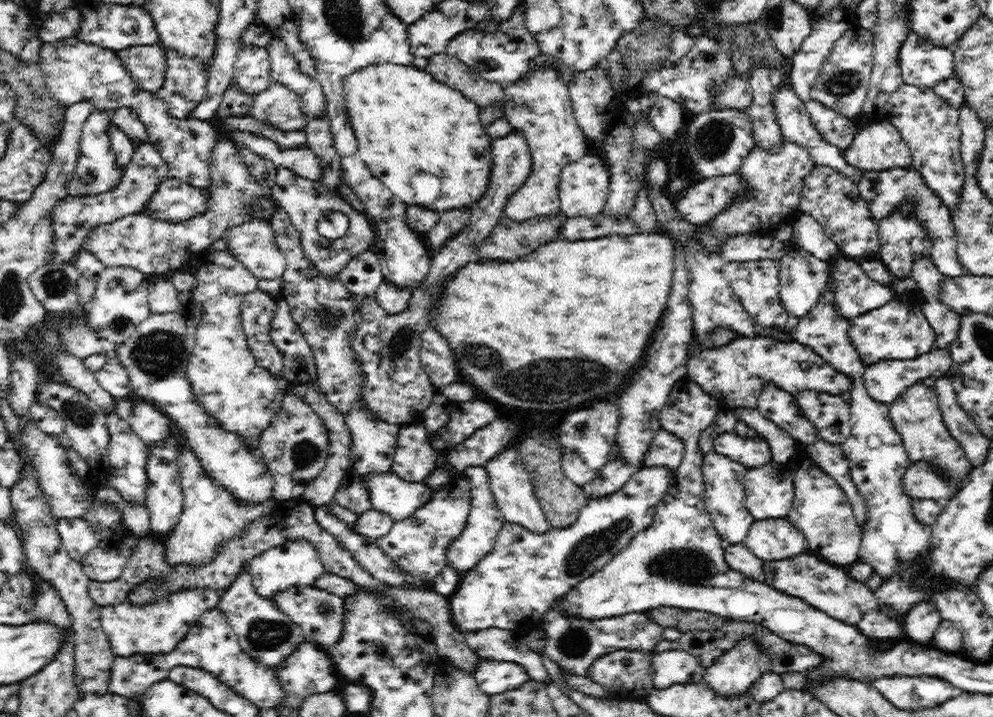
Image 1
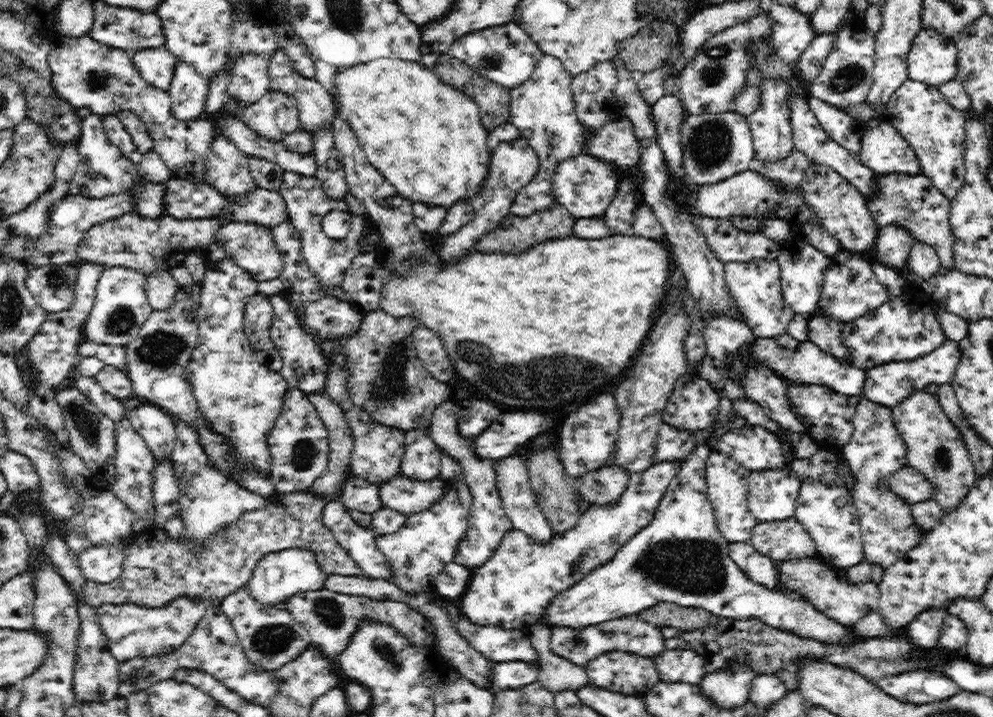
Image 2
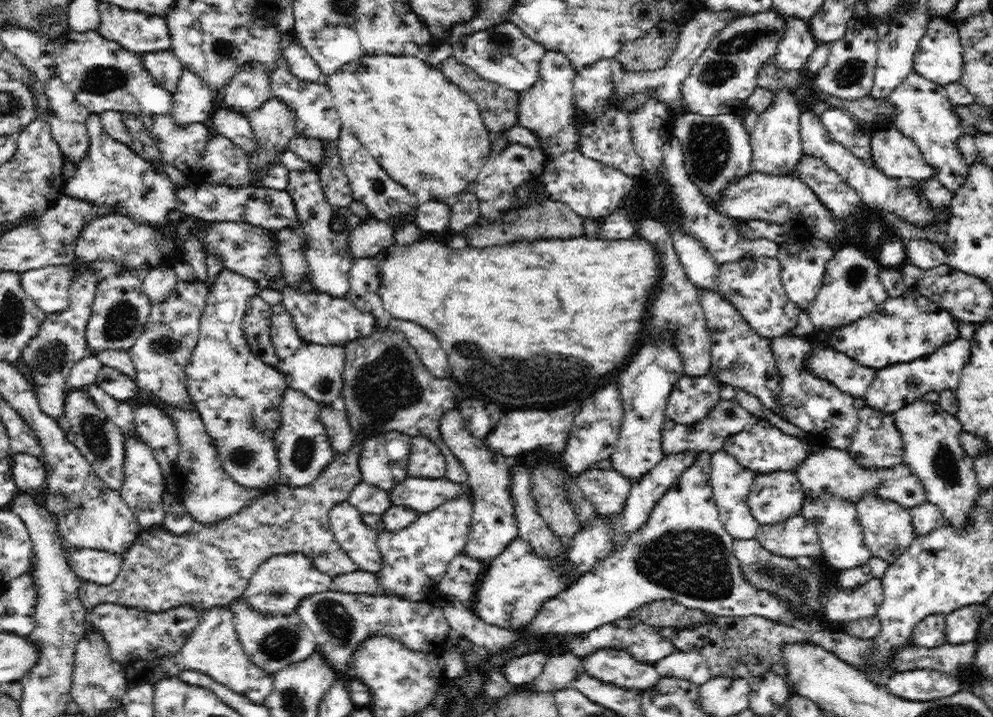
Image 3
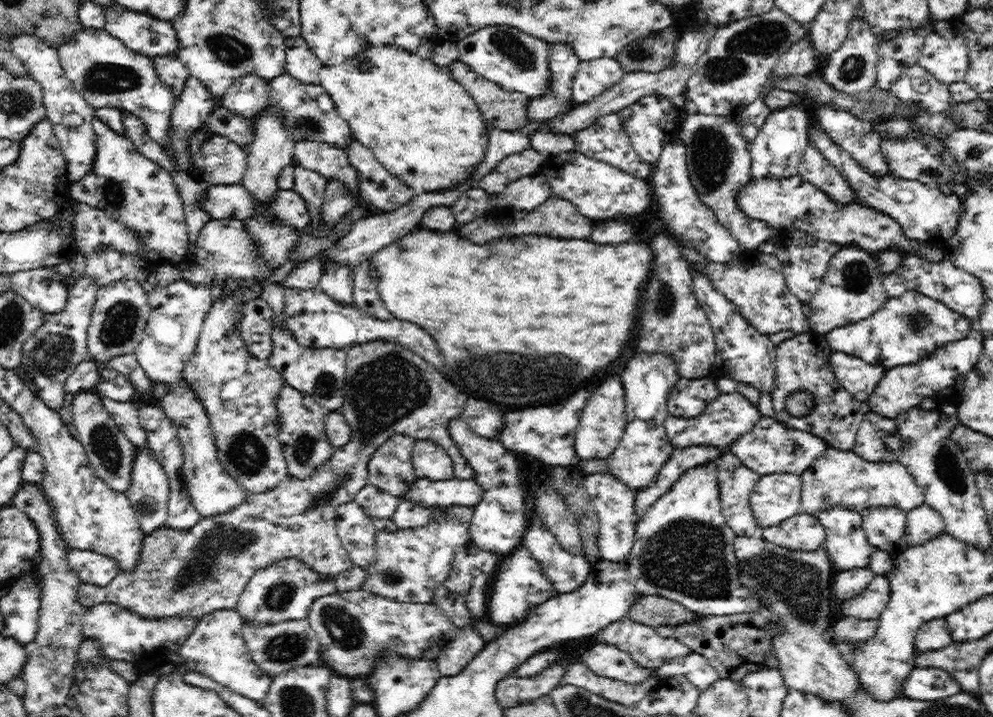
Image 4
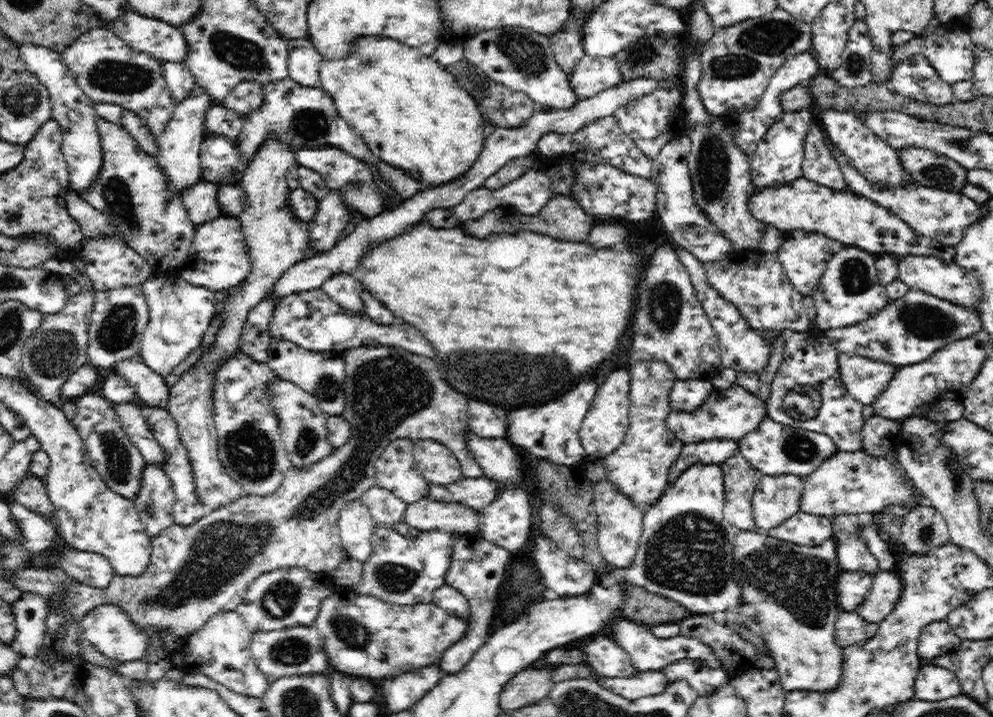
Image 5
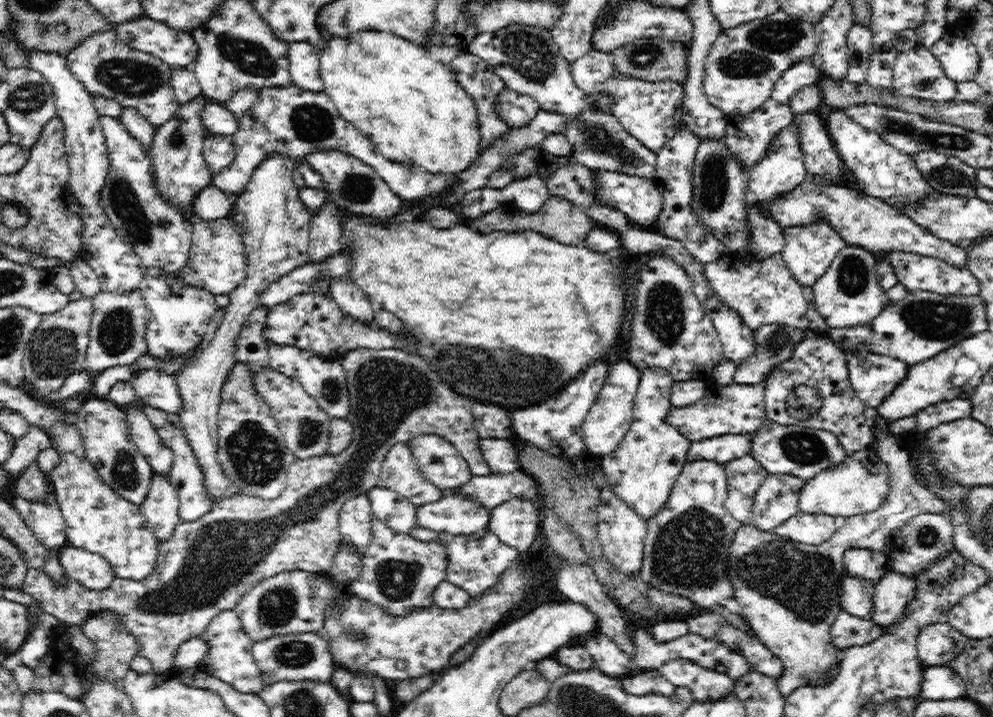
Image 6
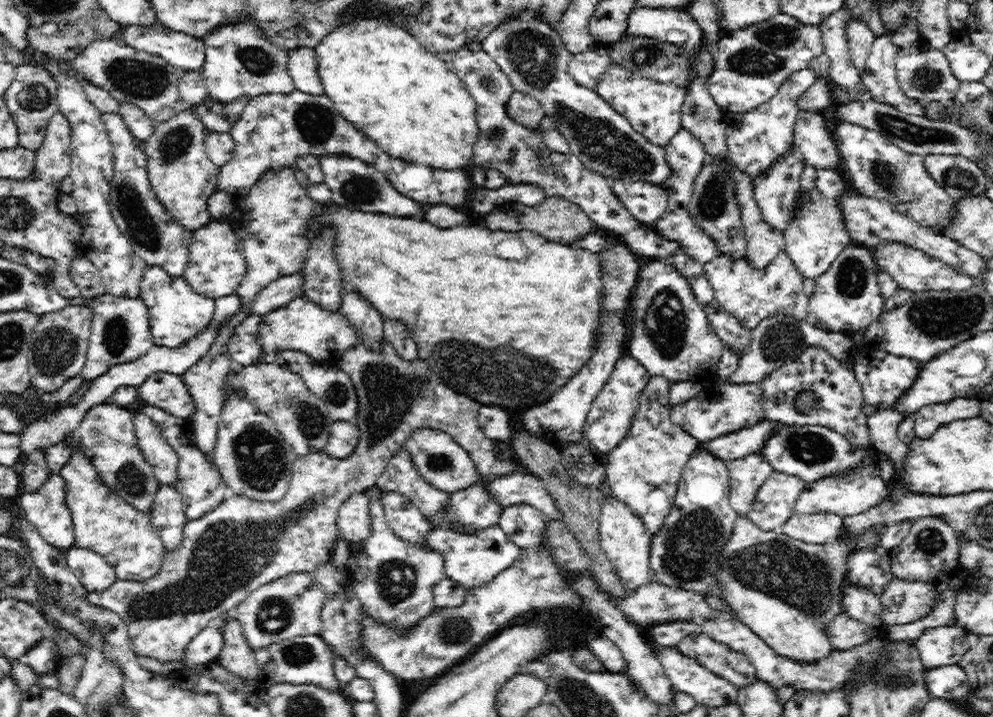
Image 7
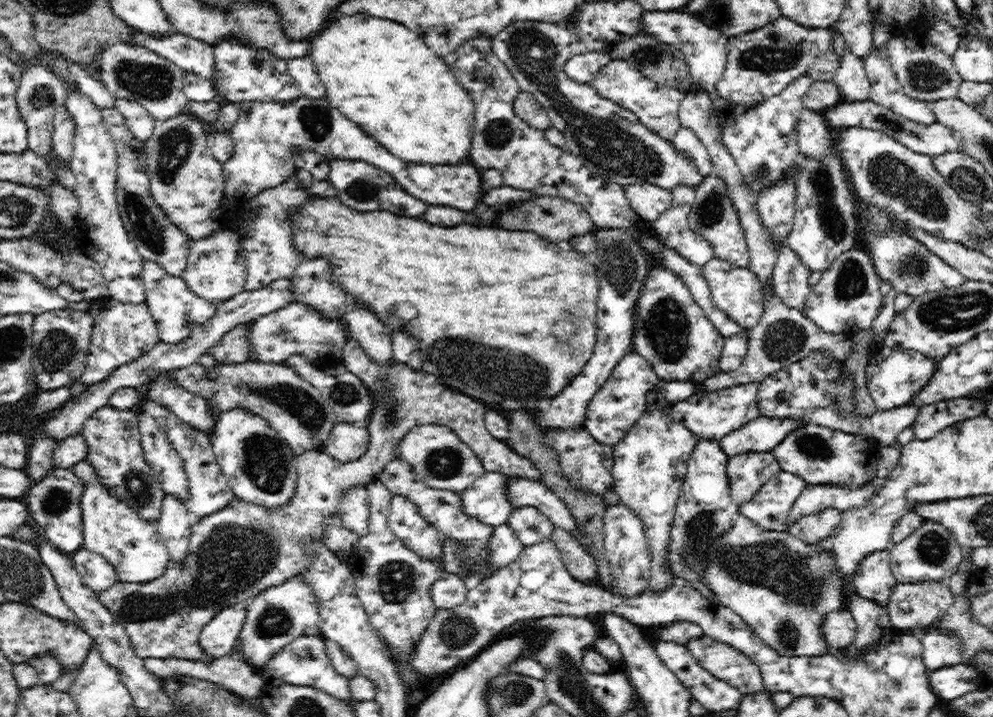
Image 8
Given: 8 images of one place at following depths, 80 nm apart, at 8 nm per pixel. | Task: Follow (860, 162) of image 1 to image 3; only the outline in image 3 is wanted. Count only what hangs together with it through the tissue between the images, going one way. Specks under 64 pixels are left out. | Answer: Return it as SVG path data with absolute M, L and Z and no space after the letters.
M896 126L873 127L872 153L880 172L892 178L926 182L938 176L911 138L904 136Z

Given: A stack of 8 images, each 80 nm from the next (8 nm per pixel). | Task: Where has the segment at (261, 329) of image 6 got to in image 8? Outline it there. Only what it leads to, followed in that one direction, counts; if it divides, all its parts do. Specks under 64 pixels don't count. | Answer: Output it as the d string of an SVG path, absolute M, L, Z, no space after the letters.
M242 324L230 330L222 339L206 352L206 358L216 360L219 364L241 364L254 359L253 348L249 340L249 326Z

